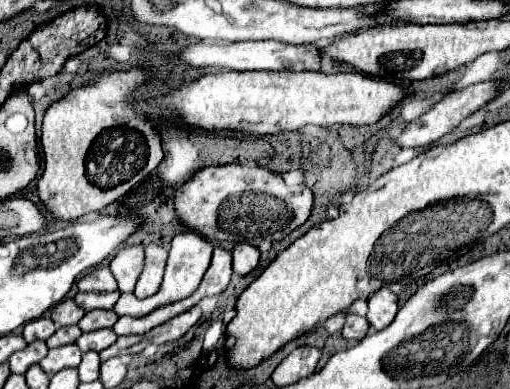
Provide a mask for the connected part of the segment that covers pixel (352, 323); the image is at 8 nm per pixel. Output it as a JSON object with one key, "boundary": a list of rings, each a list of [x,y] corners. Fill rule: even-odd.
{"boundary":[[[348,314],[346,316],[346,324],[342,328],[342,336],[344,336],[344,340],[360,342],[366,336],[368,328],[370,328],[370,324],[368,324],[366,318],[362,318],[358,314]]]}

